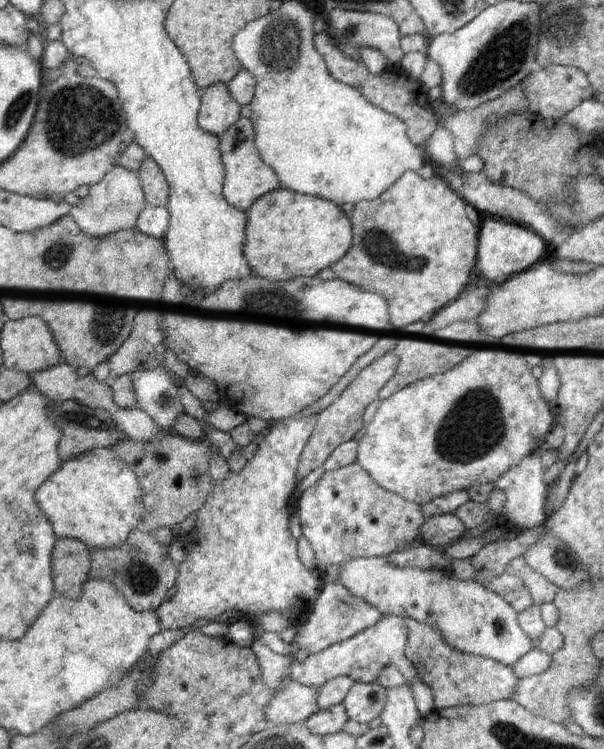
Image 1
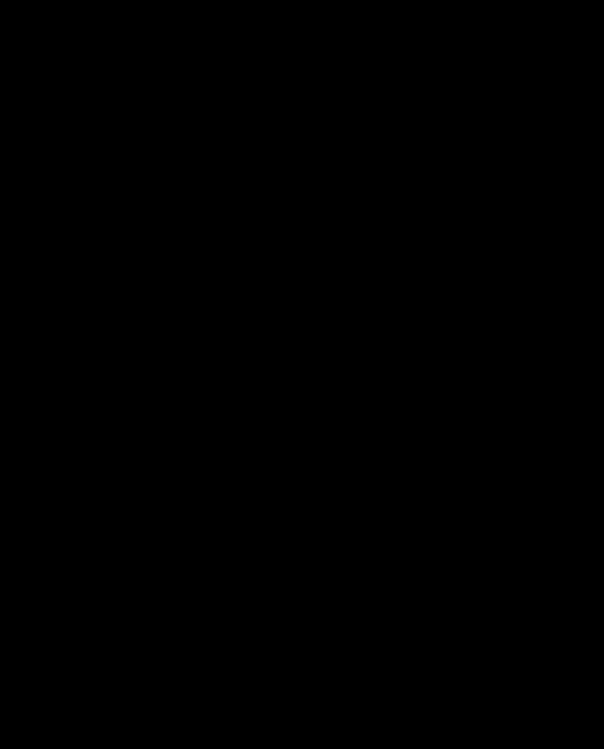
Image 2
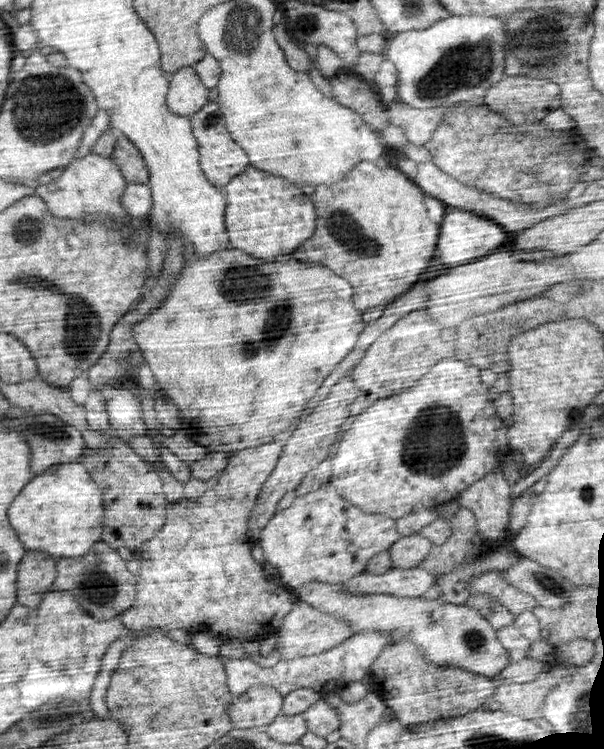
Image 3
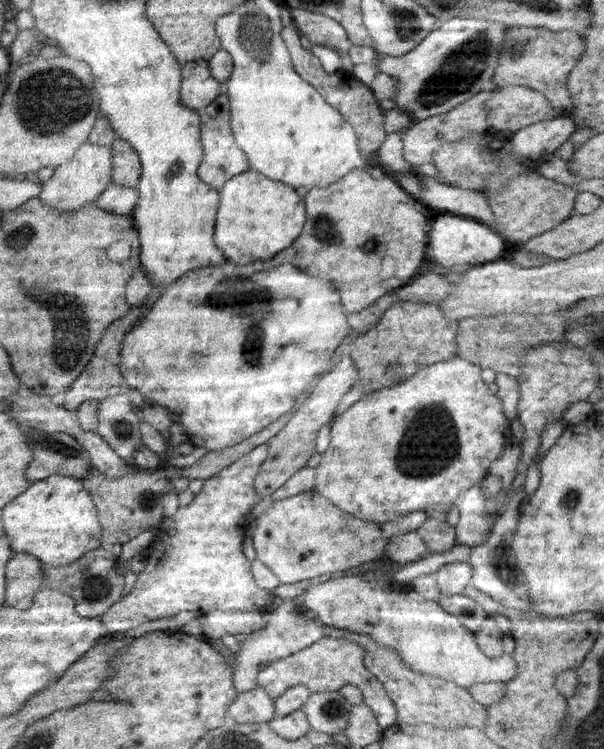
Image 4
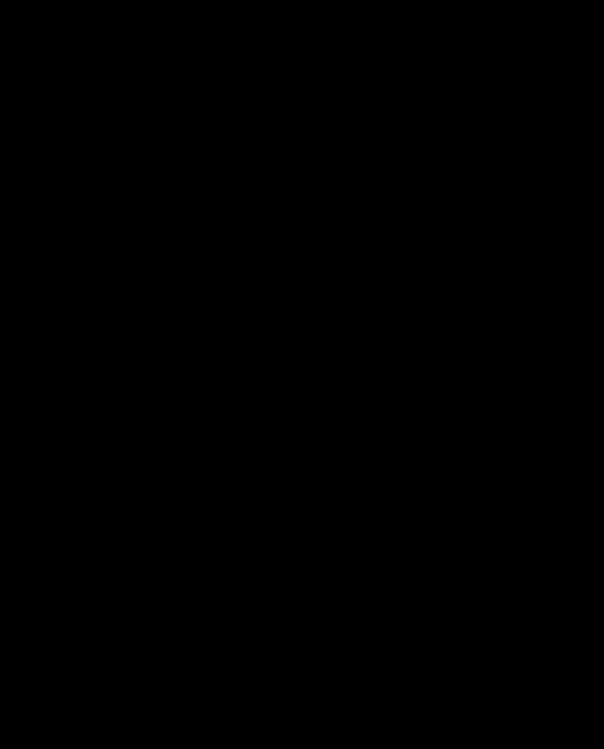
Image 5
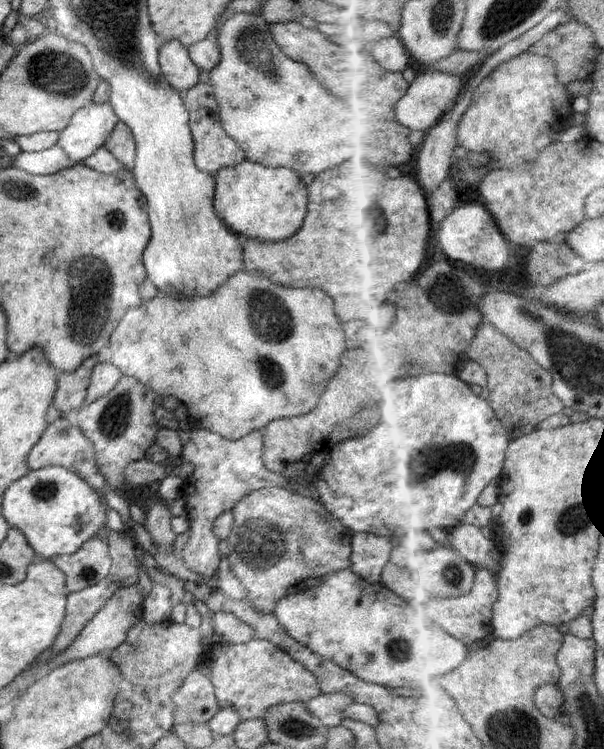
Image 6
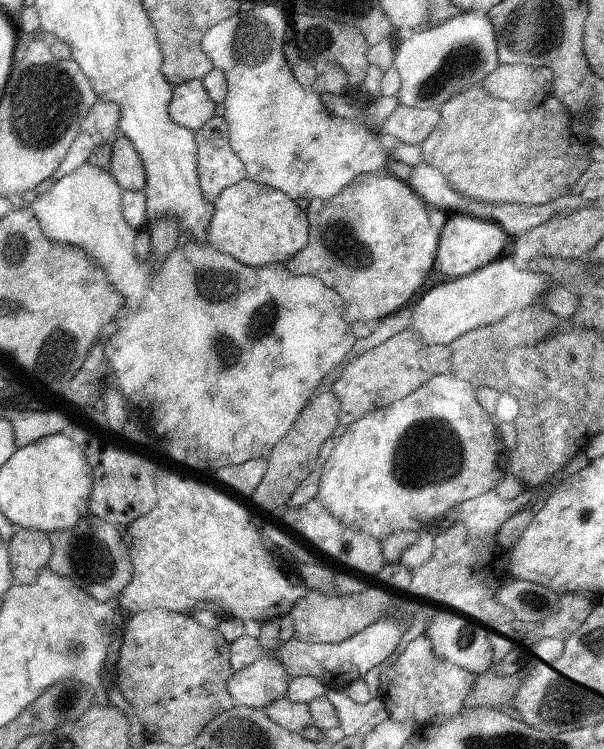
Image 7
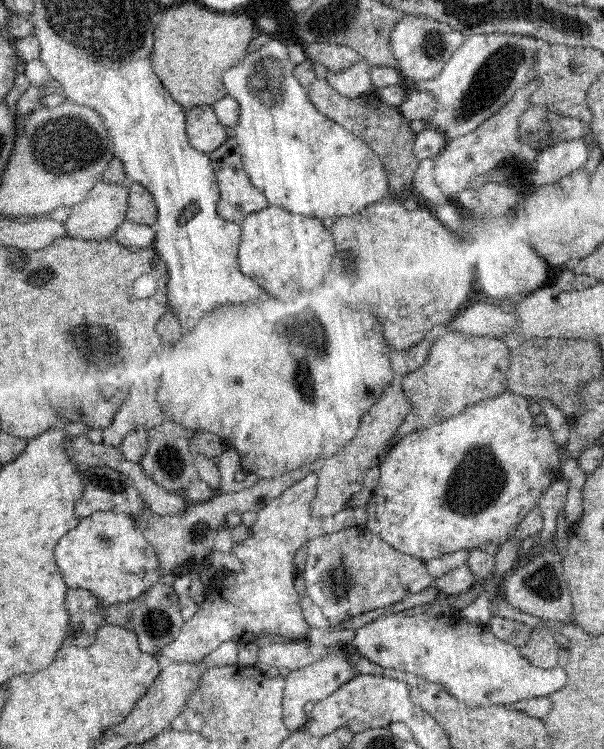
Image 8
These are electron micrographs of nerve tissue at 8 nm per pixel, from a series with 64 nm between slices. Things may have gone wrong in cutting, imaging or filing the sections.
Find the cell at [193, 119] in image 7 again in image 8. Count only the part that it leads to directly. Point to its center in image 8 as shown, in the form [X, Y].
[203, 130]

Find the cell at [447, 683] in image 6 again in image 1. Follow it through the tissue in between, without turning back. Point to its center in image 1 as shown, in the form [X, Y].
[593, 607]

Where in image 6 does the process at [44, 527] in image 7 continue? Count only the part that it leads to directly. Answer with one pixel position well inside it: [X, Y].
[58, 513]

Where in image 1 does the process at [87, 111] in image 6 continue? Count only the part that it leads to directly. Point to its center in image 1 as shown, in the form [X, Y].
[116, 203]

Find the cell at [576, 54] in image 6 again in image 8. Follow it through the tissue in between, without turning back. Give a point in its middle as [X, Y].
[565, 74]

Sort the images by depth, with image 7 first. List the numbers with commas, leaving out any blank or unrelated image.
7, 3, 1, 4, 8, 6

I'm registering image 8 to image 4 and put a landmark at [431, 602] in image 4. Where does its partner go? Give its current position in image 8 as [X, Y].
[479, 629]

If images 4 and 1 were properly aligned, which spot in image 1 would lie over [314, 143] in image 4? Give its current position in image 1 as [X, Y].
[359, 149]

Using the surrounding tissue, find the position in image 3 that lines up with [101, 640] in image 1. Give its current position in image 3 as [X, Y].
[61, 647]

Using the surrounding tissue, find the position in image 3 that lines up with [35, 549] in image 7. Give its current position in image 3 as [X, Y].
[40, 574]

